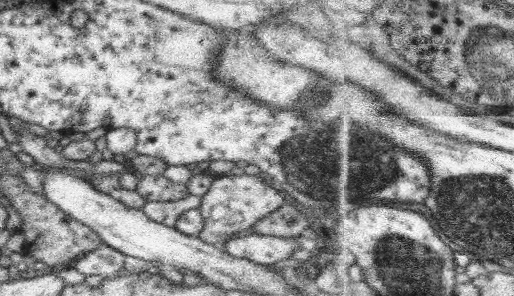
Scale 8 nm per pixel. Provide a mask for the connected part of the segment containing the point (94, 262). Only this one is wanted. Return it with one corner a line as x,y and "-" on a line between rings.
103,244
96,250
77,258
71,266
85,277
100,276
105,280
116,277
124,270
125,258
121,252

